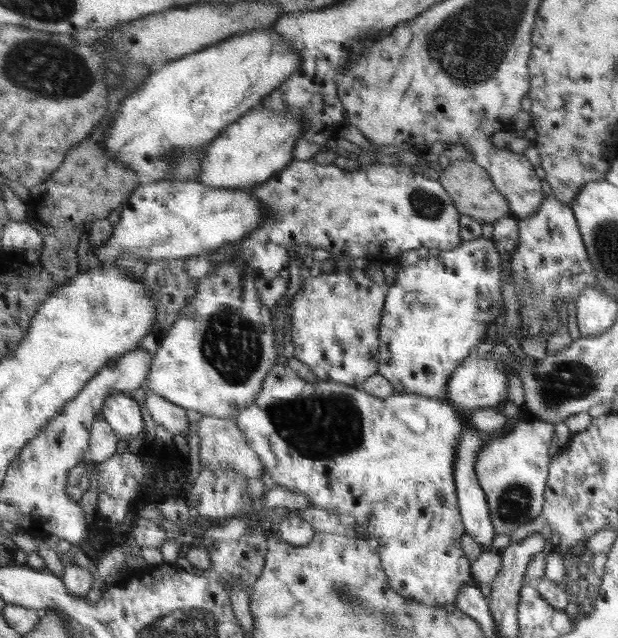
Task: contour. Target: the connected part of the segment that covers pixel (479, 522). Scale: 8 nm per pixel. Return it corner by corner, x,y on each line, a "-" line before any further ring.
469,426
463,433
463,451
459,451
459,503
463,503
463,523
465,524
466,534
470,535
482,545
483,551
493,550
493,541
497,537
494,530
492,516
490,515
490,506
486,495
478,483
477,472
475,471
475,462
478,461
479,450
485,445
483,439
479,437
479,431
475,427

